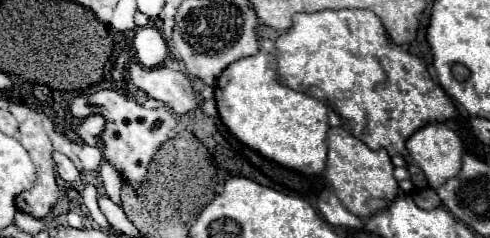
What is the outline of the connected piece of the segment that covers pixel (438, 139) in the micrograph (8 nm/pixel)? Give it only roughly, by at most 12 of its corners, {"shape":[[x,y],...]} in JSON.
{"shape":[[434,122],[406,148],[432,190],[460,172],[462,140]]}

